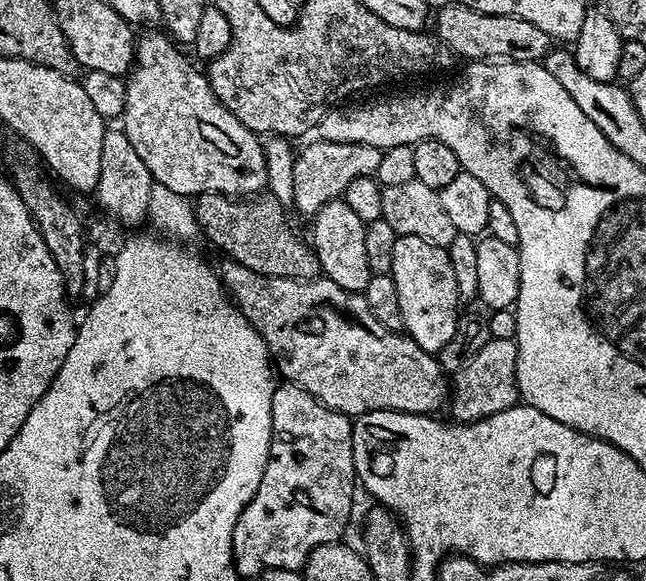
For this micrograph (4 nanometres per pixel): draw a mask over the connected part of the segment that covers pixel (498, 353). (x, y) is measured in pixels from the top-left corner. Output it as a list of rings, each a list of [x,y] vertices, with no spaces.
[[[490,339],[462,370],[458,370],[450,380],[451,419],[456,422],[481,420],[483,416],[492,416],[502,410],[510,410],[520,400],[520,391],[516,381],[516,359],[518,350],[515,339]]]

